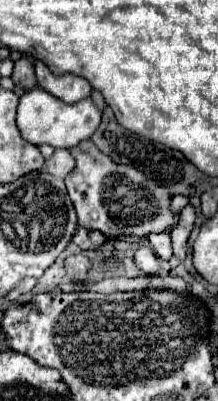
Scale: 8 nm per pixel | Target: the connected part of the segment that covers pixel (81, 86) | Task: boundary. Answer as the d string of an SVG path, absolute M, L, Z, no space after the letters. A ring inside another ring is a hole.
M34 61L34 65L36 65L36 77L38 77L40 89L56 95L64 103L72 105L92 95L92 87L86 79L78 75L70 75L70 73L64 77L56 77L50 73L50 69L42 61Z

